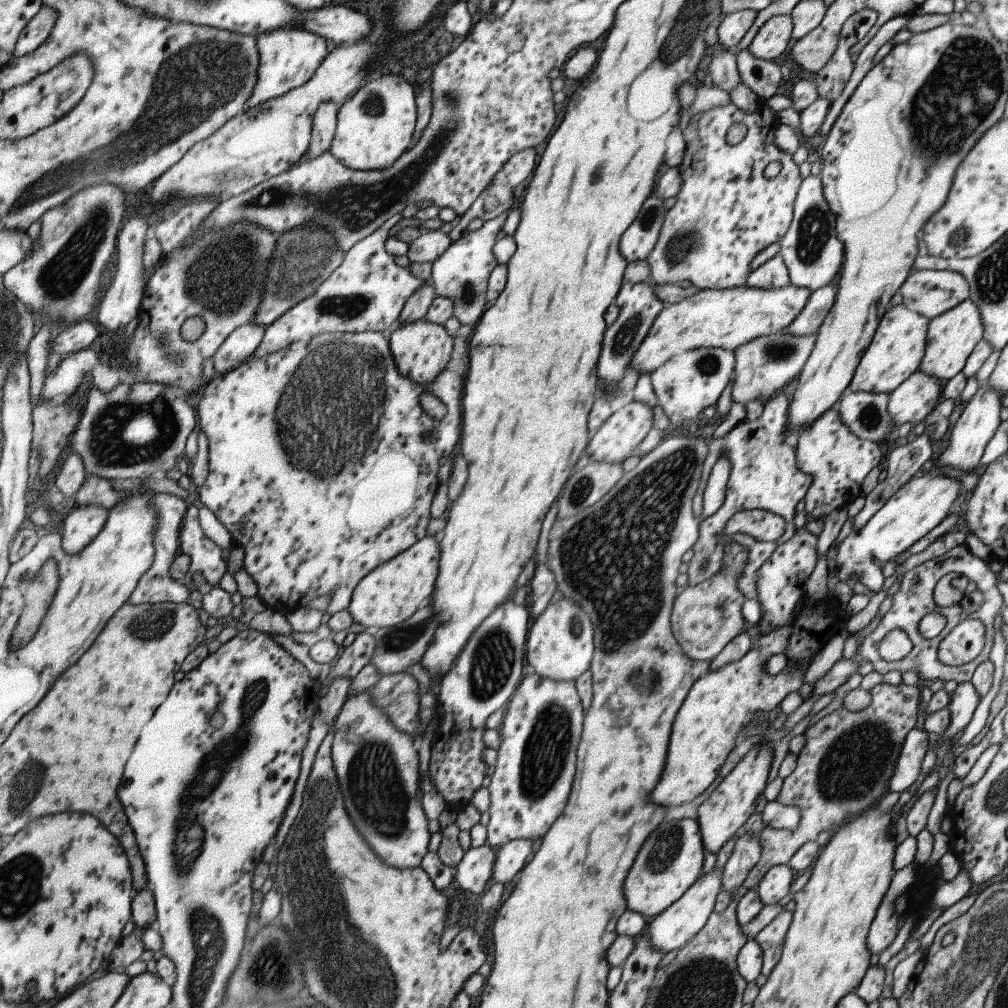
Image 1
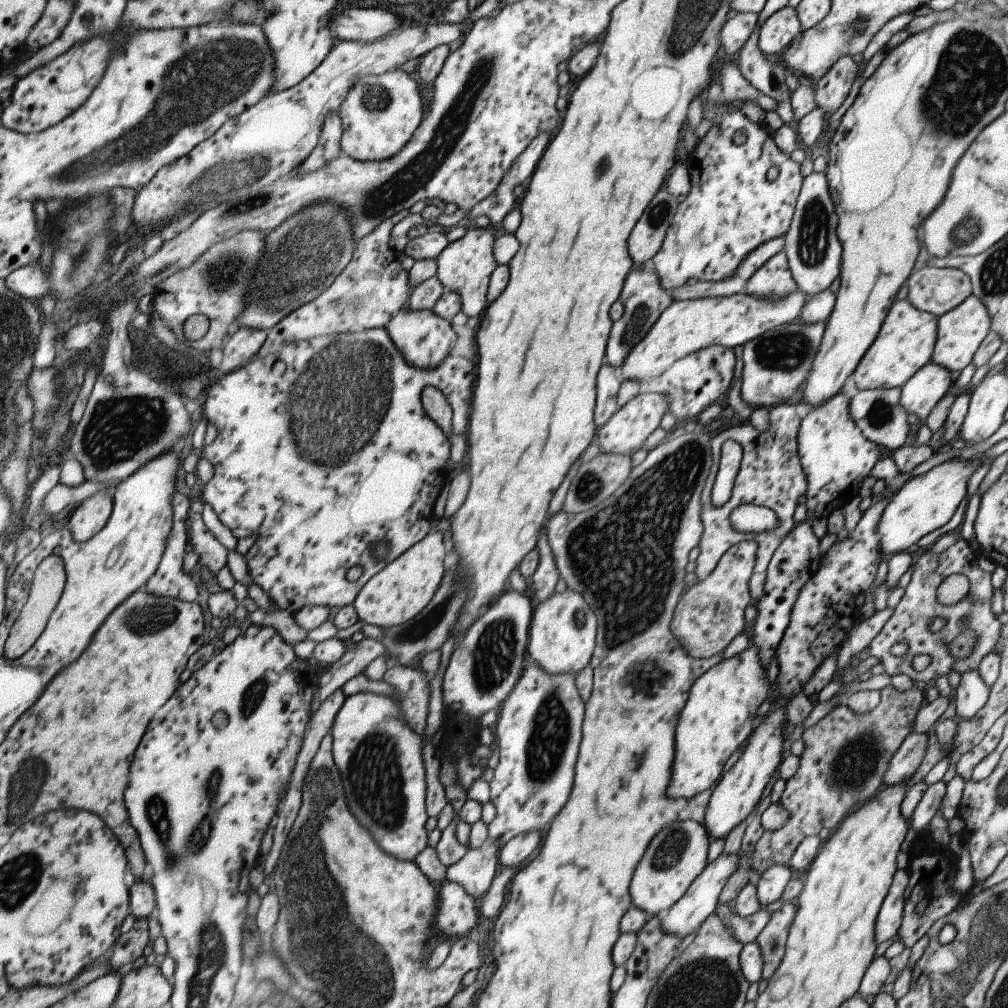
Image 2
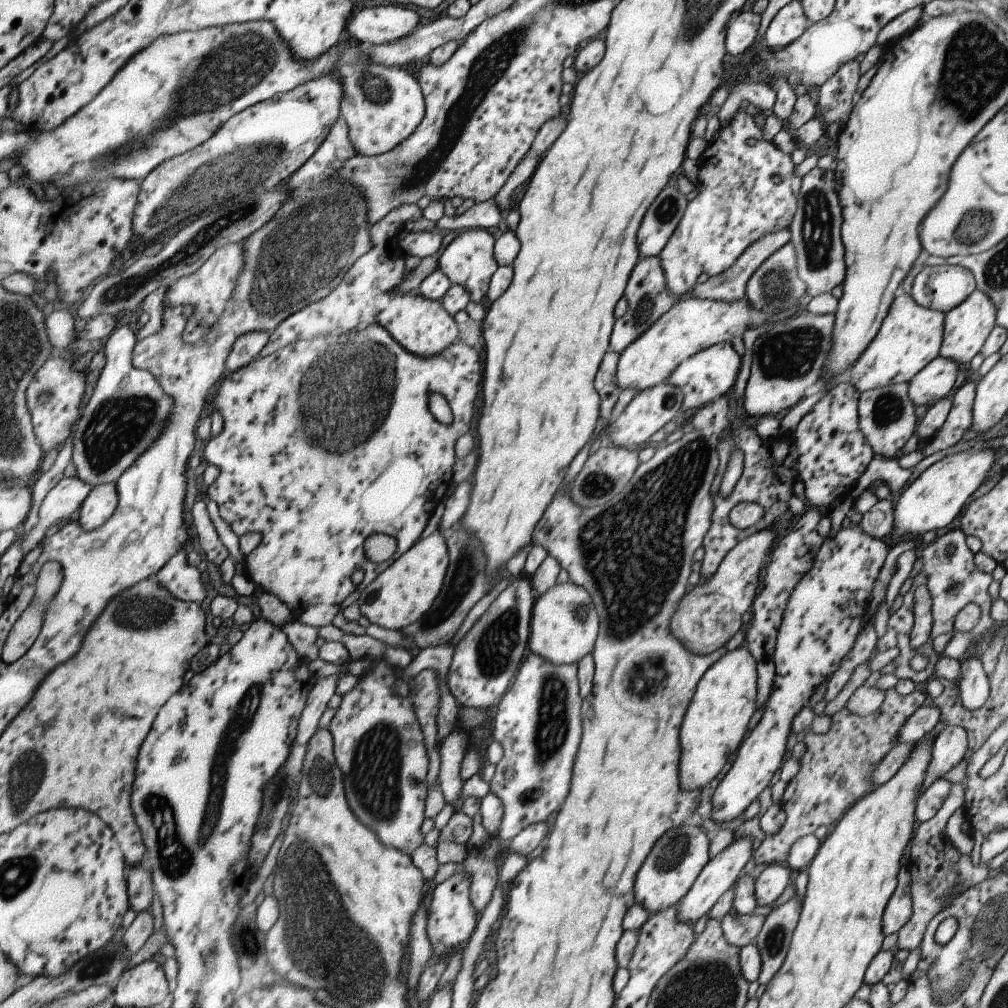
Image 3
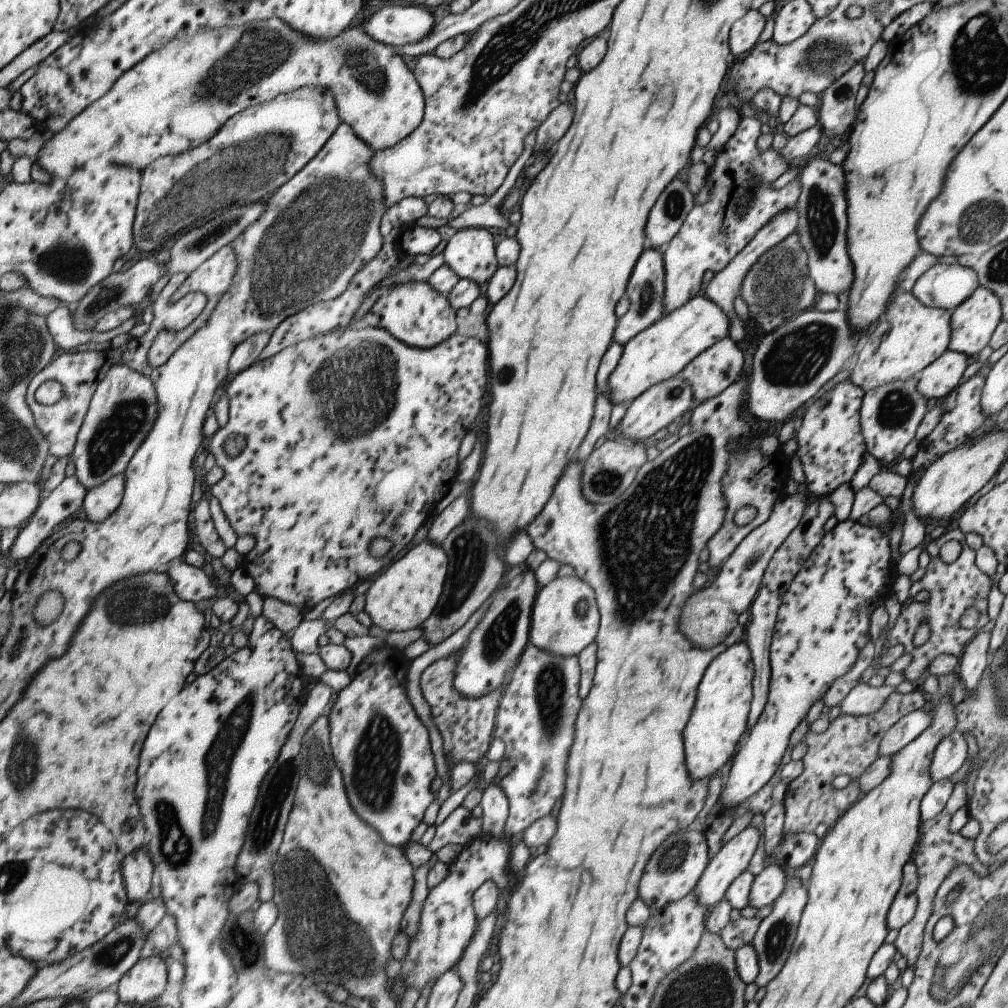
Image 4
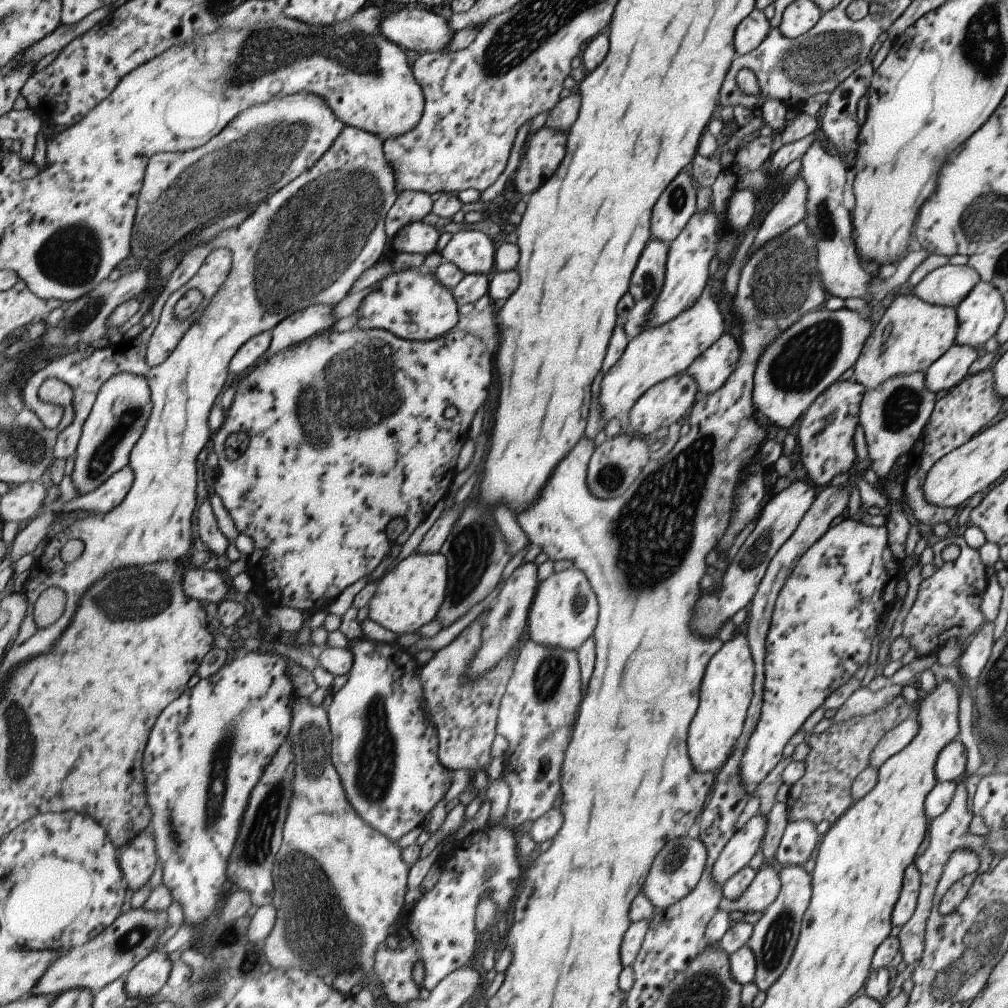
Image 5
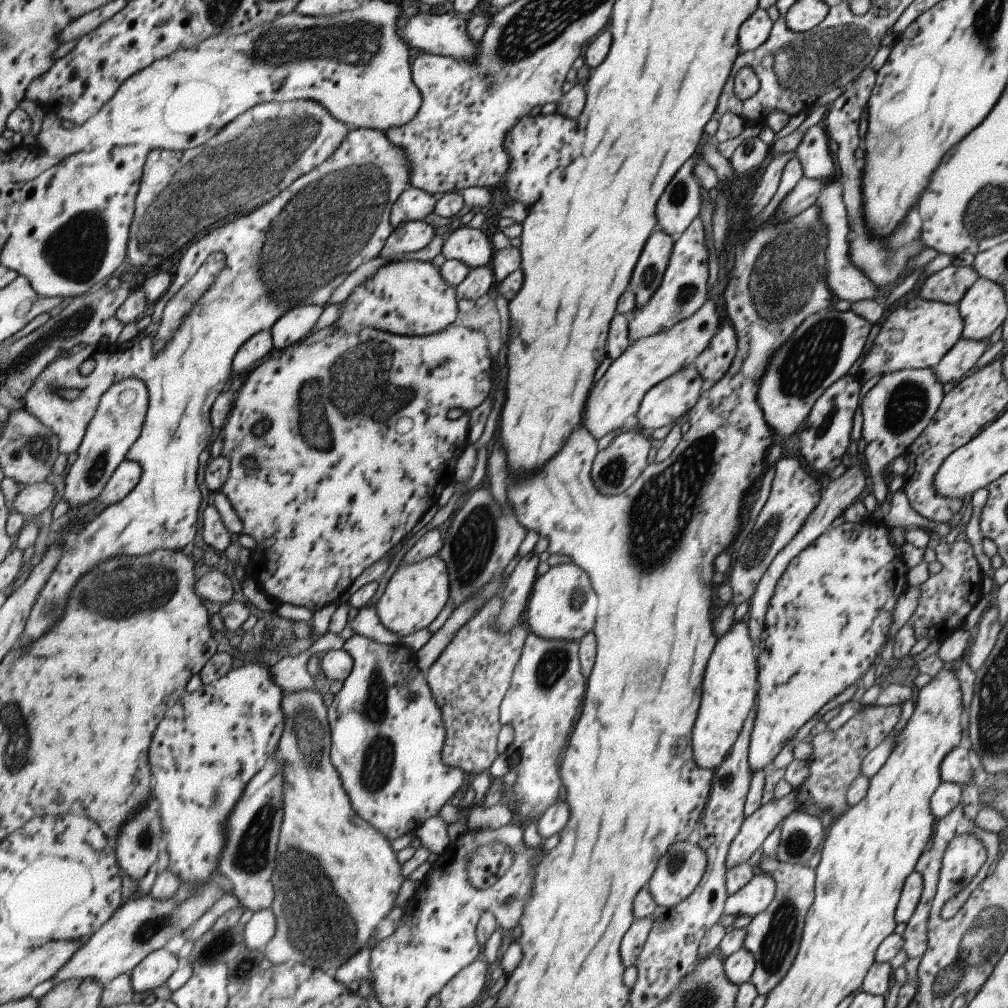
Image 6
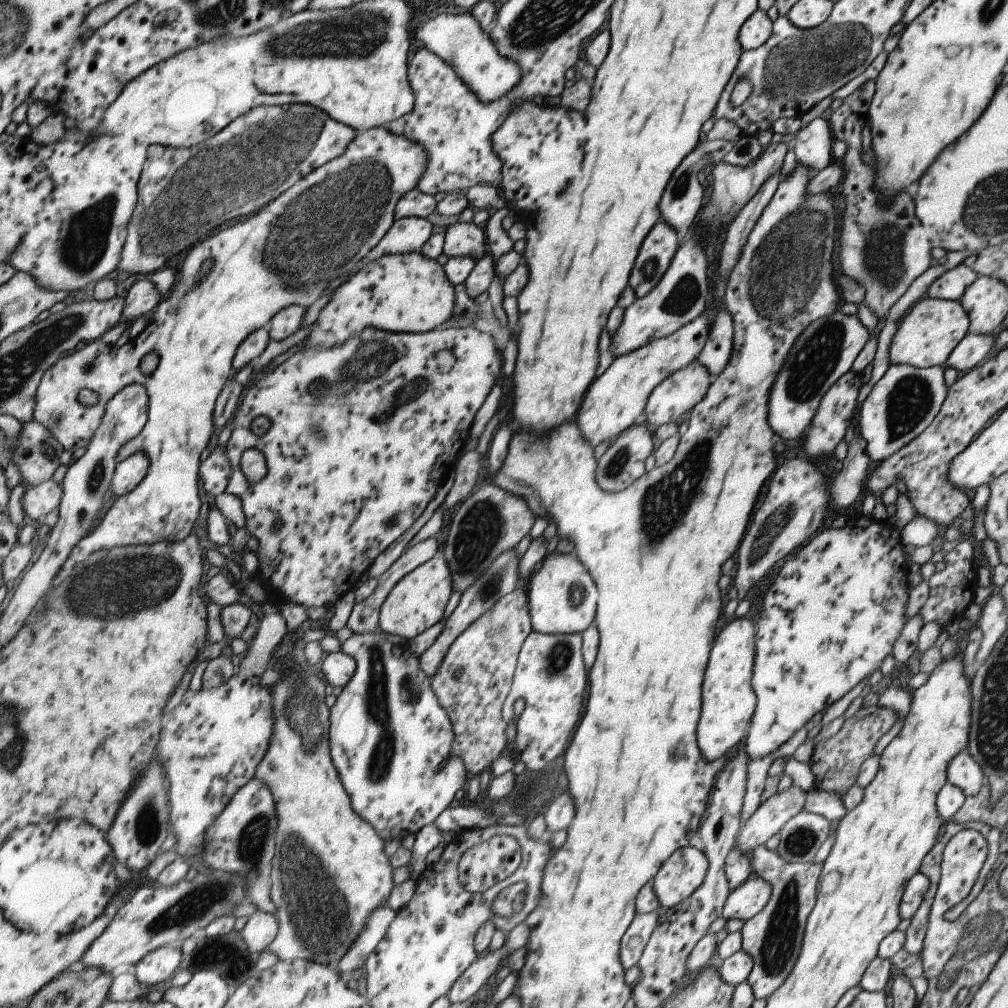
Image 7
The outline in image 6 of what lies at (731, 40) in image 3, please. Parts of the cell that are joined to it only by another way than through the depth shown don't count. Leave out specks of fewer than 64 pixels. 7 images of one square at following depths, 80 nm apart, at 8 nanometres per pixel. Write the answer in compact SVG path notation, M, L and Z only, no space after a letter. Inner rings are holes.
M755 10L741 26L737 36L738 53L755 50L767 40L772 21L765 10Z

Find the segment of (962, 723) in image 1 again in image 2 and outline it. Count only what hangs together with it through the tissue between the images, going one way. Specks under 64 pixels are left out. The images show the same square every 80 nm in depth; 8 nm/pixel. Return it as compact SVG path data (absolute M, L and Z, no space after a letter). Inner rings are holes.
M977 669L960 674L958 685L953 690L950 712L965 720L973 720L974 714L988 699L989 687L981 680Z

